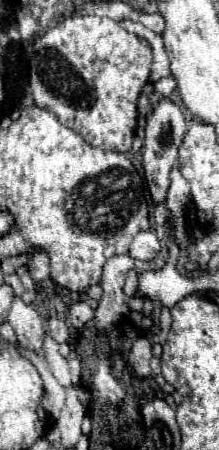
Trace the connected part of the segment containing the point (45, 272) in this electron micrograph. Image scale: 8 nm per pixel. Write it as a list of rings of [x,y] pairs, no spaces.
[[[38,251],[30,261],[30,277],[34,281],[48,281],[50,279],[50,261],[48,261],[48,253],[44,251]]]

